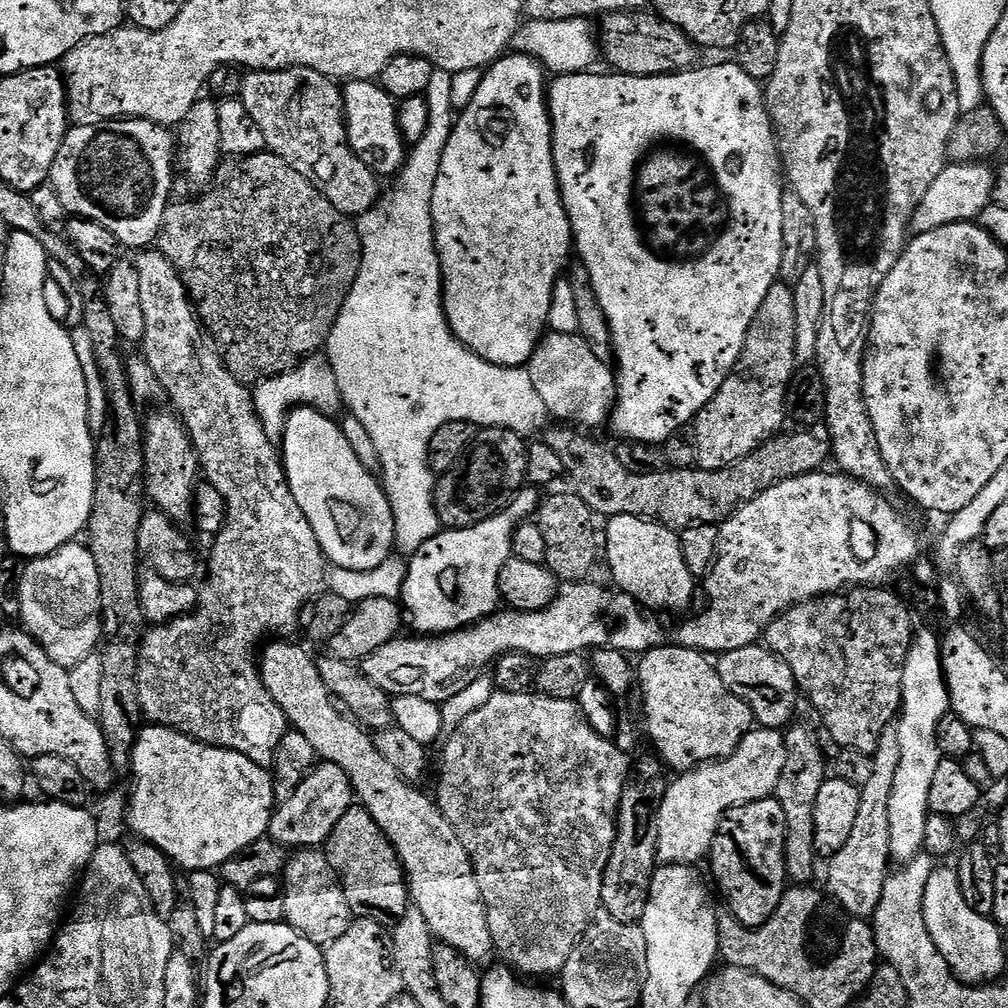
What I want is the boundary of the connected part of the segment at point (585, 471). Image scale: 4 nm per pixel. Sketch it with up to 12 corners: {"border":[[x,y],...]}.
{"border":[[575,427],[542,442],[600,518],[719,526],[759,492],[819,472],[829,445],[773,436],[722,470],[630,474]]}

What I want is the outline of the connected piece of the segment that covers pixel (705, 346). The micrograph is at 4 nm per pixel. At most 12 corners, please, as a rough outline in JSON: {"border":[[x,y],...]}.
{"border":[[736,62],[558,76],[624,442],[740,361],[782,161]]}

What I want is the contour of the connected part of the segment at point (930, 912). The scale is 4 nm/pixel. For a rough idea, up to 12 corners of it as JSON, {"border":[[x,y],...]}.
{"border":[[933,867],[922,914],[961,984],[1004,972],[995,920],[970,910],[958,871]]}

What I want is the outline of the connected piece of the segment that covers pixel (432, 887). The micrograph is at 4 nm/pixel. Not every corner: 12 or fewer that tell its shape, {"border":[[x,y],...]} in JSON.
{"border":[[272,642],[262,682],[378,822],[433,937],[493,955],[462,838],[355,720],[319,663]]}

